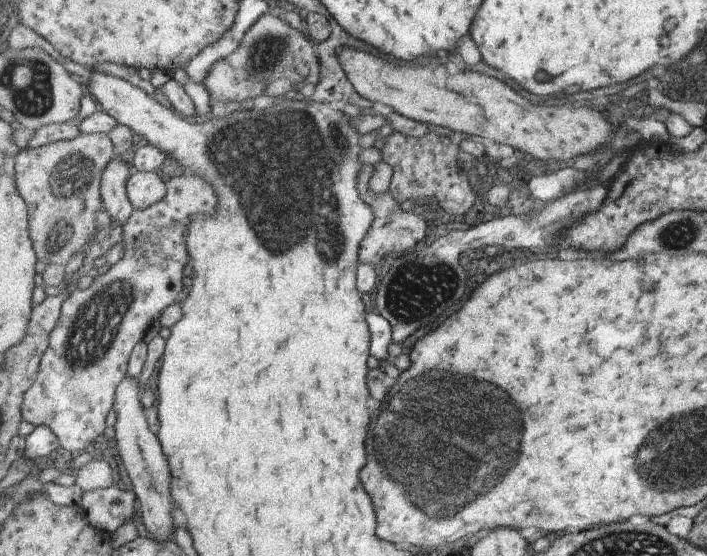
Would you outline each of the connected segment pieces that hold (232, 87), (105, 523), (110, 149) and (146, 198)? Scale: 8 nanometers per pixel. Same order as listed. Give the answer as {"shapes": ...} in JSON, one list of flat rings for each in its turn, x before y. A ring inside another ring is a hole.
{"shapes":[[[268,12,253,26,248,26,247,34,231,56,213,64,203,78,203,88,208,88,215,102,225,102,225,105,229,105,229,101,253,99,255,95,285,98,285,94,293,94,293,90,320,82,324,73,320,59,317,47,307,38,304,29,292,28,282,17]],[[113,484,109,488,82,492,78,508,85,512,91,526,110,534,135,516,137,498,133,490,128,492,120,484]],[[118,124,108,134,87,134,83,133,79,138,73,140,62,140,61,142,54,142,49,146,42,146,41,148,24,148,21,152,21,158,17,158,17,182,21,182,21,196,25,198,25,202,29,202,29,220,33,220,31,224,31,238,36,249,38,259,46,264,61,264,65,265,67,262,73,262,73,258,77,258,77,254,81,254,81,250,85,250,89,238,93,238,93,234,97,234,97,218,95,213,102,208,103,198,101,196,101,176,103,176,105,166,109,166,109,162,121,155,131,145,130,129]],[[137,171,130,177,127,190,134,208,141,210,163,200,167,196,168,186,154,171]]]}

